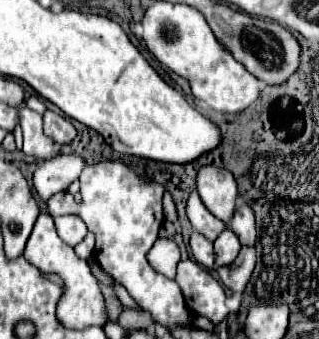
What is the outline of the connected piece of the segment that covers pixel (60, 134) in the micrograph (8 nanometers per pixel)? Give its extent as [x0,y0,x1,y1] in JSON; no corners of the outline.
[44,110,76,146]

